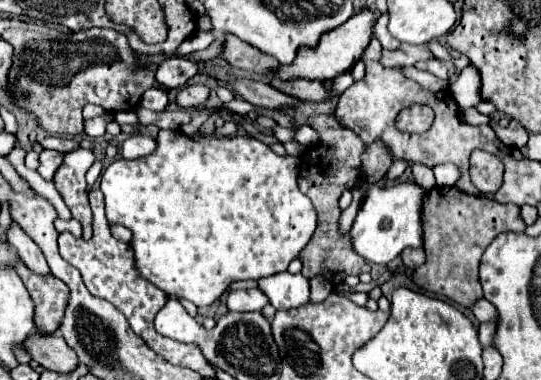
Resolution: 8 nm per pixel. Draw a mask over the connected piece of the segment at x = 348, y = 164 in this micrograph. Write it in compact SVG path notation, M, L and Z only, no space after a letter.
M325 114L315 116L309 118L309 124L319 132L321 142L319 148L315 146L301 156L303 170L299 172L299 190L313 202L317 210L317 230L309 240L309 244L299 254L299 260L303 262L301 274L307 278L323 274L331 284L341 284L349 274L359 276L363 272L369 272L369 264L361 256L357 256L355 250L351 248L349 234L339 232L339 216L341 216L339 196L343 190L351 190L363 180L359 170L361 168L359 154L363 152L365 144L359 140L359 136L355 136L355 132L343 130L337 124L335 116L325 116Z

